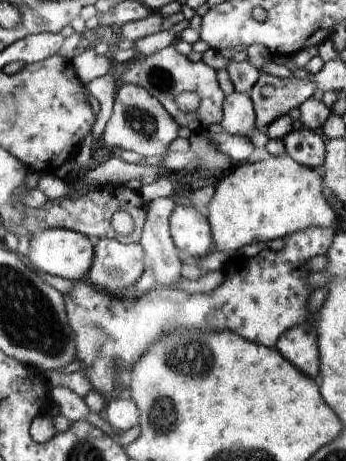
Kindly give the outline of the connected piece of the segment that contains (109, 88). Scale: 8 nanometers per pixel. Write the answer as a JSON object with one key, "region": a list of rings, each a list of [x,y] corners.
{"region":[[[109,72],[99,78],[93,79],[86,85],[89,89],[88,93],[92,94],[94,99],[98,101],[98,105],[100,105],[100,111],[98,111],[98,115],[95,115],[95,122],[91,129],[95,147],[99,145],[103,129],[113,112],[114,97],[117,94],[114,79],[115,76]]]}

